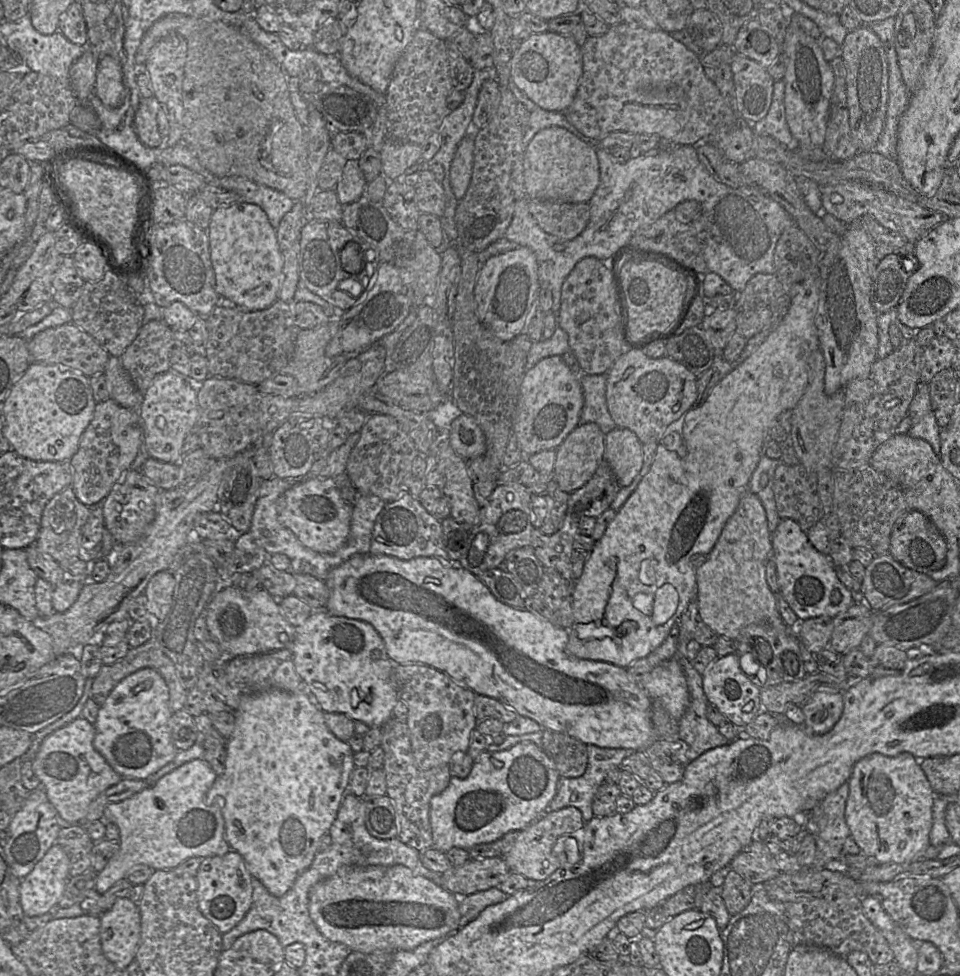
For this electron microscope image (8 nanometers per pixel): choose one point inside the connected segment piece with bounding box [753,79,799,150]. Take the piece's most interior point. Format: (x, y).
(774, 124)

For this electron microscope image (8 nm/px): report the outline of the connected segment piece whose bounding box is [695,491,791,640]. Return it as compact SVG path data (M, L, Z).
M746 492L710 555L696 571L695 600L699 618L718 636L736 640L742 629L750 624L769 625L779 631L791 628L782 620L775 595L766 581L766 565L772 559L771 536L760 499Z

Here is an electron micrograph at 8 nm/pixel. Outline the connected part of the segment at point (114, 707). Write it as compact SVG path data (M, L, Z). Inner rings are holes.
M152 668L138 670L119 682L100 706L94 725L93 746L122 778L145 780L171 762L178 753L178 750L172 744L172 714L169 706L169 690L160 673ZM146 680L151 681L150 688L135 693L134 687L143 684Z

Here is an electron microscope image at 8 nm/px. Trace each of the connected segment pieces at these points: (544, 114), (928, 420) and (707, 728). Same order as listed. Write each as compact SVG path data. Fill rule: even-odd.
M510 81L509 89L518 103L521 103L529 112L529 124L524 130L522 143L526 149L529 142L537 132L551 126L559 126L567 129L584 142L593 142L590 138L577 130L565 117L563 112L548 111L538 107L516 85Z
M918 382L914 398L909 406L908 416L911 418L908 435L928 442L939 457L941 428L937 424L931 407L929 383Z
M680 657L680 664L687 680L690 701L678 722L678 733L679 738L688 745L688 759L693 761L706 751L725 746L729 741L707 718L709 702L703 690L702 675L686 657Z

